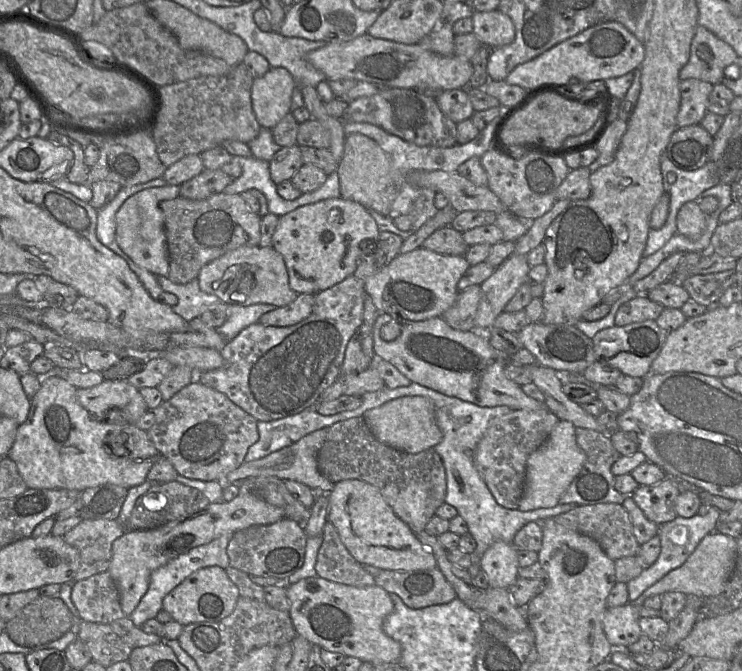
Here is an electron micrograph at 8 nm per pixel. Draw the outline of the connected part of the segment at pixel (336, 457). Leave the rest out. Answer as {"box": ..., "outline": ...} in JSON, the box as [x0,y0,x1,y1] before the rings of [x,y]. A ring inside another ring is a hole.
{"box":[317,417,447,531],"outline":[[[363,417],[334,423],[317,454],[317,466],[332,483],[357,479],[376,486],[386,503],[412,531],[424,531],[437,508],[445,502],[447,479],[441,456],[433,449],[406,453],[394,449],[373,435]]]}

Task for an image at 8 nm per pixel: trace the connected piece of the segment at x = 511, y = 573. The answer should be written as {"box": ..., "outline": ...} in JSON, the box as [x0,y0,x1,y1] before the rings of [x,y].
{"box":[479,541,518,589],"outline":[[[496,541],[481,556],[479,566],[488,577],[489,587],[508,589],[518,578],[518,548]]]}

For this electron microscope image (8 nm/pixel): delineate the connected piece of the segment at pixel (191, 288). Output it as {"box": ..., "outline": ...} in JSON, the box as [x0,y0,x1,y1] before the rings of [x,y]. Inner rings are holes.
{"box":[156,276,222,322],"outline":[[[156,276],[163,291],[173,293],[178,302],[173,311],[189,322],[208,310],[210,305],[222,302],[217,296],[202,291],[196,279],[186,284],[173,283],[168,277]]]}

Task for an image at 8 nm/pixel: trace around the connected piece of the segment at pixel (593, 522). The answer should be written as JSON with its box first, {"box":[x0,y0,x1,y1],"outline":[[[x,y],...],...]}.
{"box":[552,503,640,561],"outline":[[[617,503],[579,505],[572,510],[552,518],[556,523],[588,536],[595,540],[605,554],[613,561],[630,556],[637,556],[640,545],[637,542],[633,525],[627,510]]]}

